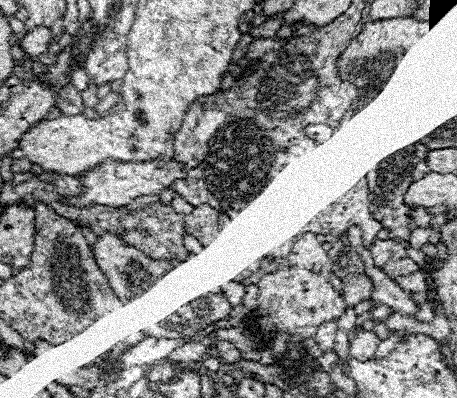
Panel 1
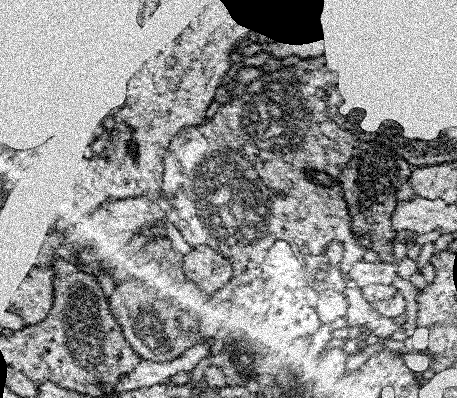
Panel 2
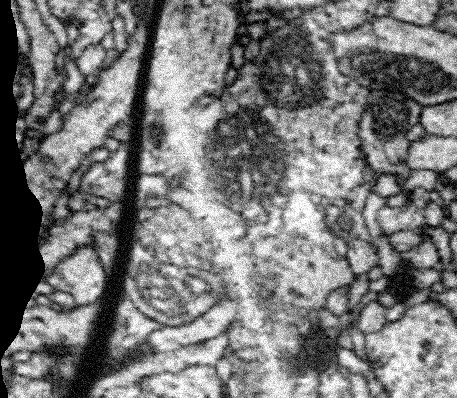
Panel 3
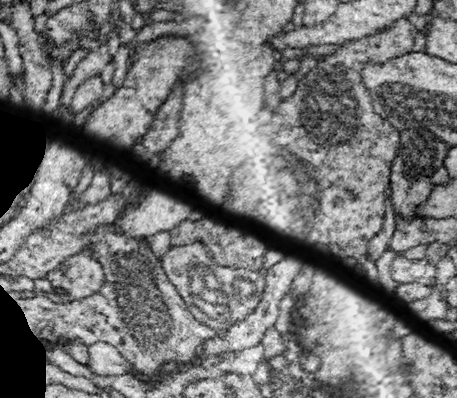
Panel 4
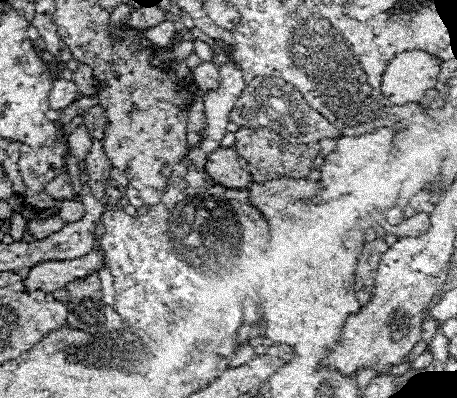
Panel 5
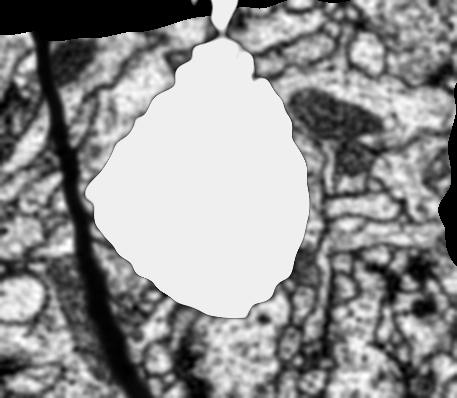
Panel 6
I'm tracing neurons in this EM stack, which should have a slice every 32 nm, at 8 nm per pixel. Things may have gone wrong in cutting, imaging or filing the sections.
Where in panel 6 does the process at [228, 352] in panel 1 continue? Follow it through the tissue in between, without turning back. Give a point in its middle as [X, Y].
[159, 362]

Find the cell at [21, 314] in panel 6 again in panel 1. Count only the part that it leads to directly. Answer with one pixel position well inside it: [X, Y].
[13, 242]

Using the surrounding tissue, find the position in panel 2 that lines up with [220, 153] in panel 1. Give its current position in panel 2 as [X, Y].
[209, 186]

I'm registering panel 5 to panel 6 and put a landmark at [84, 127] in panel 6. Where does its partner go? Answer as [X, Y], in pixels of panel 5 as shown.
[363, 266]

